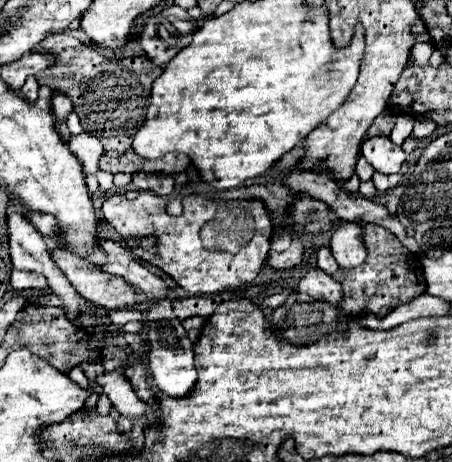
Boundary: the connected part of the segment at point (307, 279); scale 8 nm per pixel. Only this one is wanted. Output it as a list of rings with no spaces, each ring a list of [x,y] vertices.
[[[308,270],[298,284],[298,292],[308,294],[312,300],[320,300],[320,302],[336,304],[336,306],[344,298],[342,286],[332,276],[320,270]]]

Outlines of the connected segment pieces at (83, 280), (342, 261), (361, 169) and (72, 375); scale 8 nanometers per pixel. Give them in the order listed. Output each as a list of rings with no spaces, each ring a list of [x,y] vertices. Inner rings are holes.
[[[50,246],[48,252],[54,264],[62,270],[62,274],[76,288],[76,292],[84,296],[86,300],[106,310],[114,310],[114,308],[124,310],[136,304],[136,292],[126,280],[114,278],[112,274],[102,272],[96,266],[90,266],[90,262],[58,246]]]
[[[342,222],[330,238],[330,250],[340,268],[360,266],[360,262],[366,260],[366,246],[362,240],[360,222]]]
[[[360,156],[358,164],[356,164],[356,176],[360,178],[360,182],[366,182],[366,180],[372,178],[372,174],[374,174],[374,168]]]
[[[80,366],[74,367],[69,373],[69,378],[80,387],[91,389],[90,382]]]

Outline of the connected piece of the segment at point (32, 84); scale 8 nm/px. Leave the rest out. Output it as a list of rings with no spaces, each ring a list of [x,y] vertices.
[[[28,76],[26,78],[26,84],[20,88],[20,94],[22,94],[24,100],[34,102],[38,98],[38,88],[40,88],[40,84],[36,82],[36,78],[34,76]]]

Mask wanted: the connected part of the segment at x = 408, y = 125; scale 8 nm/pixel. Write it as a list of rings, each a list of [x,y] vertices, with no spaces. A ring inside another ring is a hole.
[[[400,114],[400,116],[398,116],[396,126],[394,126],[392,134],[390,134],[390,140],[392,140],[394,144],[402,146],[402,144],[404,144],[404,140],[412,134],[412,128],[414,128],[414,118],[412,118],[412,116],[408,116],[408,114]]]

